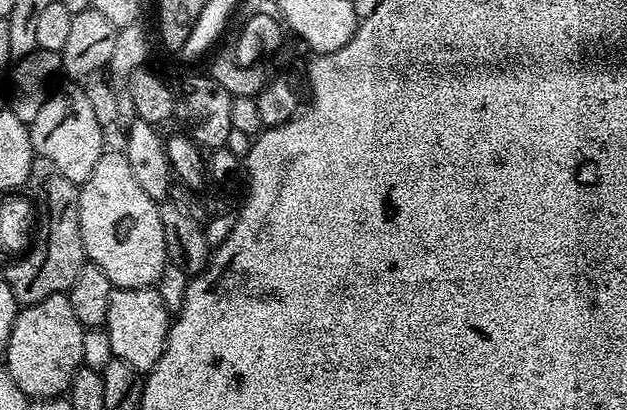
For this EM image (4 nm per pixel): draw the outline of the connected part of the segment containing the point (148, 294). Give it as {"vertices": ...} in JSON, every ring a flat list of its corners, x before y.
{"vertices":[[149,286,136,290,112,289,105,323,109,332,111,353,114,357,127,361,138,372,149,372,157,364,167,343,167,332,171,323,172,319,158,289]]}

